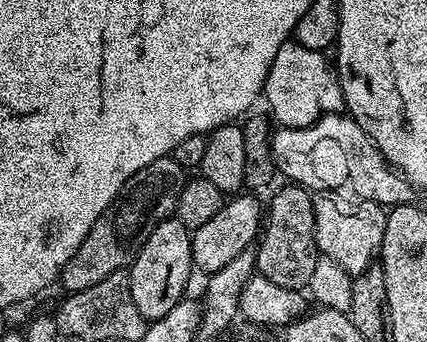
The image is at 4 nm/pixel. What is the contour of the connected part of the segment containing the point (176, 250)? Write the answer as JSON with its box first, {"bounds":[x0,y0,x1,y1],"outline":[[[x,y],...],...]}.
{"bounds":[128,219,194,322],"outline":[[[177,219],[162,221],[152,231],[152,235],[148,235],[141,251],[135,255],[134,261],[128,266],[132,300],[136,302],[136,307],[140,307],[140,315],[144,315],[147,322],[164,319],[164,315],[168,315],[168,311],[172,311],[172,307],[176,307],[176,303],[180,303],[187,296],[186,284],[189,283],[190,273],[192,274],[194,269],[190,235],[191,230],[186,229],[184,223],[180,223]]]}

